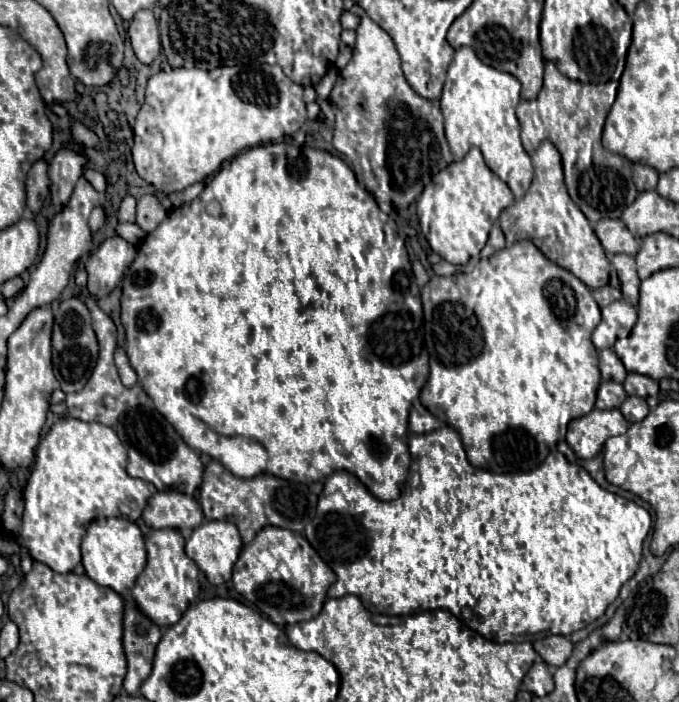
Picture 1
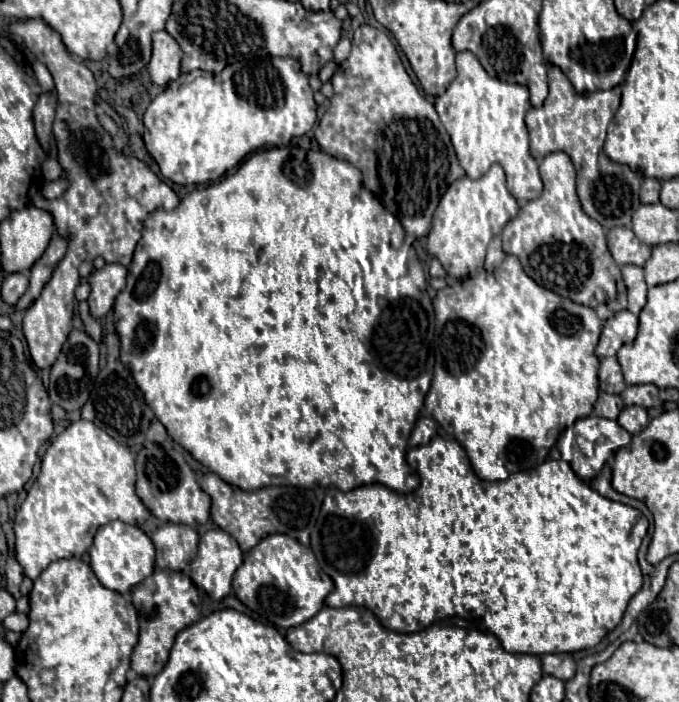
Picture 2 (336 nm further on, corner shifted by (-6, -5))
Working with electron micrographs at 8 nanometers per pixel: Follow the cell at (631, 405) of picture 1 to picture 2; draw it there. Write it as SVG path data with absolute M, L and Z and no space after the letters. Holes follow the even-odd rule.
M625 407L619 417L617 417L617 423L627 429L631 435L643 431L649 423L649 417L647 417L647 411L643 407Z

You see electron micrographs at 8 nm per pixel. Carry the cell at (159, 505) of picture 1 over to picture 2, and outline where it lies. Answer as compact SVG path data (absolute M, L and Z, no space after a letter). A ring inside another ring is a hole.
M165 523L153 535L151 541L157 549L157 567L165 571L187 571L191 559L195 557L199 535L189 525Z

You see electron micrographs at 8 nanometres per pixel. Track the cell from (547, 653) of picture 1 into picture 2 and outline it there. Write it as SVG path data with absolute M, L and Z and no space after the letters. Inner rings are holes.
M557 653L557 655L541 655L541 665L543 665L543 671L557 677L557 679L571 679L575 675L575 661L569 653Z

